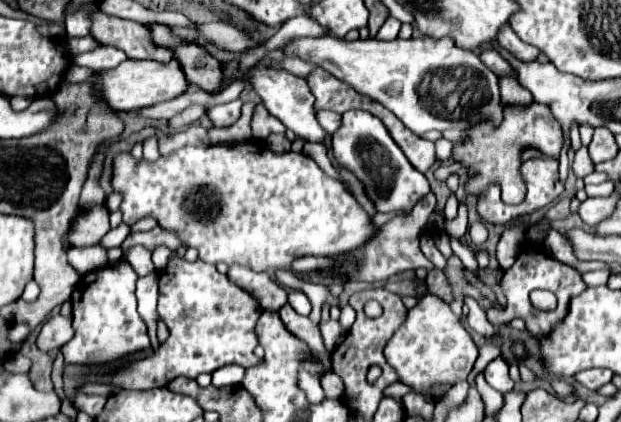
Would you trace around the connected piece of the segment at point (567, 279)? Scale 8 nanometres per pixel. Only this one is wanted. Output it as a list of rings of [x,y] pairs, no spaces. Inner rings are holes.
[[[527,250],[523,252],[523,258],[517,258],[515,264],[505,270],[503,278],[501,278],[501,290],[507,298],[507,308],[499,314],[497,310],[489,308],[487,310],[487,318],[491,320],[491,324],[499,324],[499,322],[509,322],[513,318],[523,318],[525,324],[527,324],[527,330],[539,338],[543,336],[543,332],[547,332],[547,328],[551,328],[551,324],[555,324],[555,320],[561,320],[569,308],[569,300],[573,296],[577,296],[579,292],[583,292],[583,288],[587,288],[587,284],[583,282],[581,274],[561,262],[557,262],[555,258],[547,256],[543,250]],[[535,288],[541,288],[541,290],[549,290],[557,296],[557,308],[555,310],[549,310],[549,312],[543,312],[543,310],[537,310],[531,302],[529,302],[529,292],[535,290]]]

